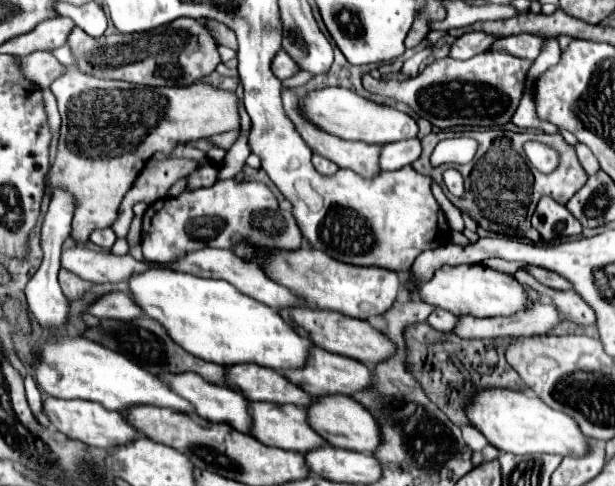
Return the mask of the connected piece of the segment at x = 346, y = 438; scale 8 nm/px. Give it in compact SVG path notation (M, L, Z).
M318 398L318 406L310 406L308 414L310 414L310 420L314 422L314 428L334 448L374 454L382 444L382 430L378 420L366 406L362 406L354 398Z

